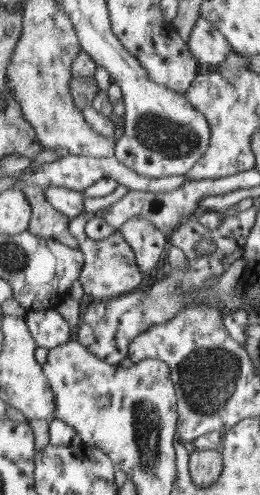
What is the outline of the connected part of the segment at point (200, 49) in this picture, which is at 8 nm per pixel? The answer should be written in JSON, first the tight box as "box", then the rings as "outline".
{"box":[186,17,233,65],"outline":[[[200,17],[186,44],[200,65],[218,65],[233,51],[231,44],[216,27]]]}

